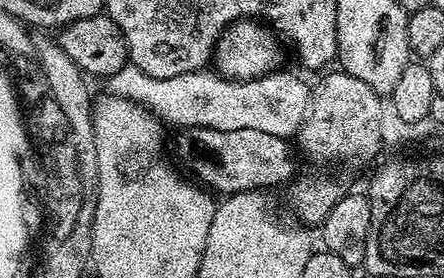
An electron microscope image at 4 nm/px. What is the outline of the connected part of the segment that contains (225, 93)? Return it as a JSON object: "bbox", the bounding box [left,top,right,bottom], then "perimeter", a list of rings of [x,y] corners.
{"bbox":[107,63,312,139],"perimeter":[[[126,63],[107,80],[108,93],[145,106],[164,123],[234,131],[248,128],[288,139],[296,135],[309,110],[312,87],[301,77],[276,70],[251,81],[235,82],[208,69],[165,78],[151,77],[133,63]]]}

